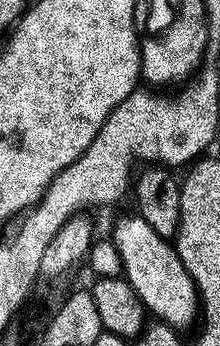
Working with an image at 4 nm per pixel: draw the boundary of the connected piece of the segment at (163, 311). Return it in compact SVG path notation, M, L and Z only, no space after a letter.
M138 214L127 216L115 228L115 248L121 254L125 279L139 296L148 313L176 330L184 330L201 316L199 291L195 289L185 262L181 262L176 245L166 240Z

